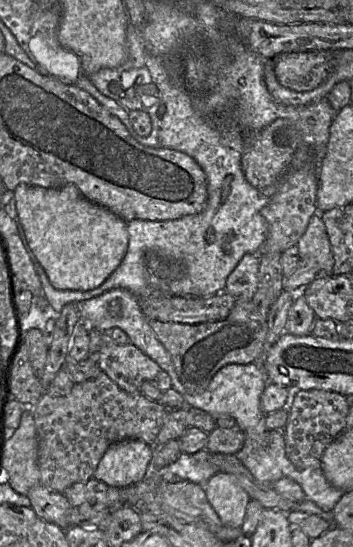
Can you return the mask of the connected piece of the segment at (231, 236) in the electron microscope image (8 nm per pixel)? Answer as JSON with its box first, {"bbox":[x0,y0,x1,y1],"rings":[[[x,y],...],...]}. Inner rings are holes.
{"bbox":[23,25,282,314],"rings":[[[134,25],[127,27],[126,34],[127,55],[125,61],[118,67],[102,68],[90,76],[92,83],[105,96],[113,99],[128,111],[142,110],[149,114],[152,121],[152,131],[147,137],[134,134],[136,140],[144,146],[153,148],[168,148],[183,152],[194,159],[204,171],[207,178],[207,202],[202,212],[183,216],[173,220],[138,220],[127,222],[128,248],[117,269],[97,288],[88,291],[58,290],[51,284],[45,270],[38,262],[31,250],[27,239],[23,242],[34,268],[39,276],[43,298],[57,313],[61,314],[63,307],[68,303],[77,303],[97,297],[111,289],[124,288],[137,298],[149,296],[151,288],[145,278],[145,256],[154,254],[174,260],[182,260],[185,270],[179,279],[172,283],[177,297],[208,297],[222,293],[229,274],[235,269],[241,258],[247,253],[258,254],[264,244],[268,224],[261,215],[261,209],[270,198],[279,190],[282,177],[270,186],[257,189],[245,178],[241,167],[242,137],[226,137],[223,132],[207,120],[194,107],[193,102],[183,86],[182,65],[178,63],[183,53],[178,52],[172,56],[153,56],[145,47],[143,32]],[[206,235],[213,235],[213,242],[206,241]]]}

